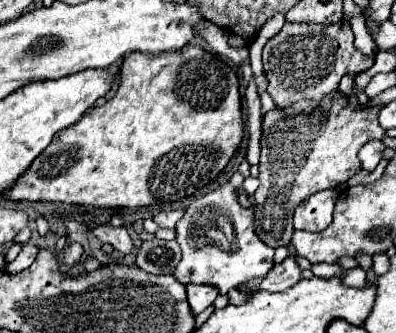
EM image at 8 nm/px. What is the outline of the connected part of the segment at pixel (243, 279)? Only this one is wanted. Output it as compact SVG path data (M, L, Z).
M236 171L225 186L197 198L175 226L183 258L173 276L181 284L215 284L221 294L227 294L231 288L245 286L255 278L265 278L273 270L273 250L257 238L251 210L243 208L237 200L235 188L241 188L243 181L243 174Z

